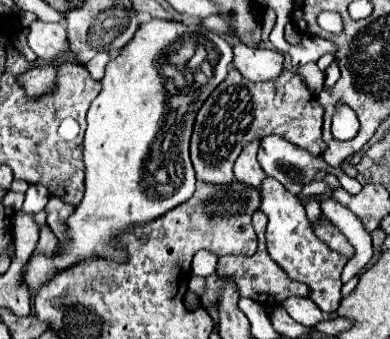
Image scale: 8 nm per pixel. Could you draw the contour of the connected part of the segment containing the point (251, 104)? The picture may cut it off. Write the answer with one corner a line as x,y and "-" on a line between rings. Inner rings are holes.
230,70
228,78
202,104
194,122
190,156
196,178
210,184
232,182
232,166
242,148
252,138
264,138
268,134
278,134
310,154
322,154
326,148
322,140
322,114
324,108
294,70
284,70
280,78
268,82
250,82
240,72

